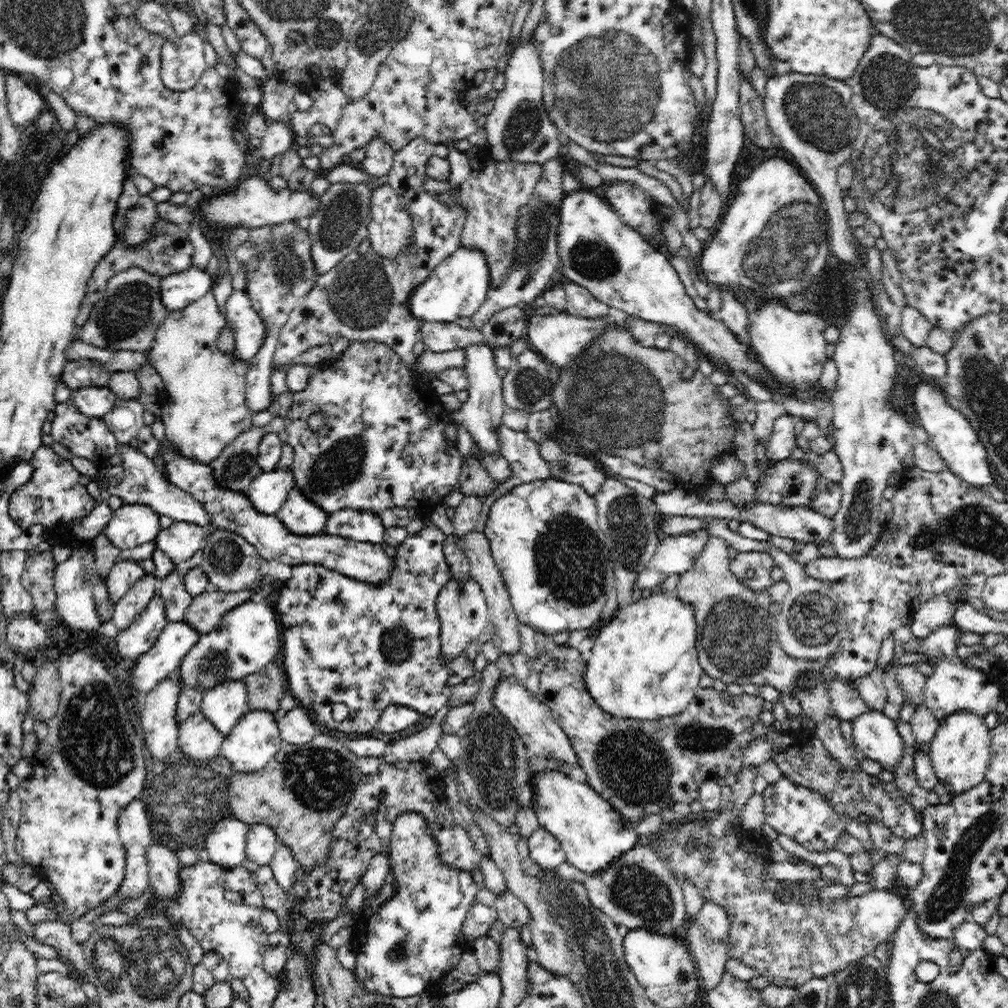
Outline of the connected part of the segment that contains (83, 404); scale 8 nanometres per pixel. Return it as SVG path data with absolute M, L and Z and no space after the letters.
M88 387L72 391L71 401L74 406L90 418L102 419L117 403L117 396L109 387Z

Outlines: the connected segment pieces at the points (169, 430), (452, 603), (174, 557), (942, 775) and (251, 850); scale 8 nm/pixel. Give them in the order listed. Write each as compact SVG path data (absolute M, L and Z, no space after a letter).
M208 292L186 308L167 313L162 324L156 328L154 340L146 350L150 357L150 365L160 373L165 387L161 394L159 405L168 448L174 453L208 465L210 460L218 458L241 432L253 427L253 410L249 409L245 399L245 373L247 363L228 357L227 353L216 347L216 338L222 328L226 328L226 319L220 313L214 293Z
M451 579L440 590L438 597L436 609L440 622L440 657L444 667L449 667L450 663L454 664L460 655L464 655L468 645L480 638L482 631L490 624L490 613L480 586L471 579Z
M176 521L169 528L161 529L155 538L157 548L178 566L190 560L197 550L204 547L204 527Z
M960 710L940 720L940 726L930 740L929 755L939 782L943 782L949 792L964 792L984 780L984 774L991 761L990 728L984 717Z
M266 824L248 825L245 838L245 856L259 866L268 865L278 849L274 829Z

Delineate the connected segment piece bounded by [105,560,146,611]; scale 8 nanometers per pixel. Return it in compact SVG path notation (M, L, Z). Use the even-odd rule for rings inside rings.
M130 560L115 564L105 580L109 597L107 606L111 606L111 611L116 608L118 602L128 593L135 582L138 582L145 575L146 572L140 568L140 564L136 561Z

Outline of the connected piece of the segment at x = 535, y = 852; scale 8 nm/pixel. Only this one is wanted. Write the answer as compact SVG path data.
M536 829L527 840L530 860L541 867L542 870L550 871L566 863L566 855L557 838L546 829Z

